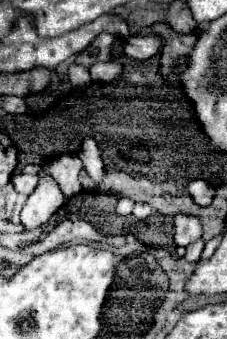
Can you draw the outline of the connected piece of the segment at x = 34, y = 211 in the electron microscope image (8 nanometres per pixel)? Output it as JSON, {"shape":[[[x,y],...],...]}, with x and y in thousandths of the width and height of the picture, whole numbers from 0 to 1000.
{"shape":[[[185,519],[159,566],[123,578],[123,590],[88,625],[106,678],[159,678],[159,673],[194,667],[273,602],[282,602],[282,578],[273,578],[256,543],[229,525]]]}

